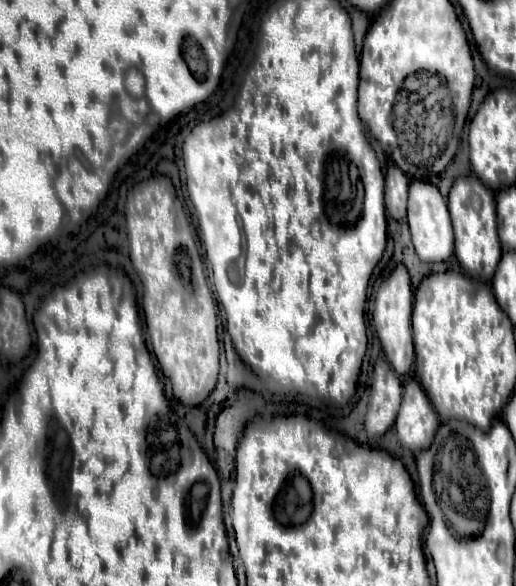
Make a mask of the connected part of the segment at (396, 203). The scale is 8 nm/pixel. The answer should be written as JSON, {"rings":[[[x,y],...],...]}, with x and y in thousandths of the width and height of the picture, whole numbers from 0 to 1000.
{"rings":[[[754,280],[750,300],[746,300],[746,355],[750,355],[750,365],[766,375],[785,372],[789,321],[793,321],[793,304],[781,297],[781,290],[766,280]]]}

